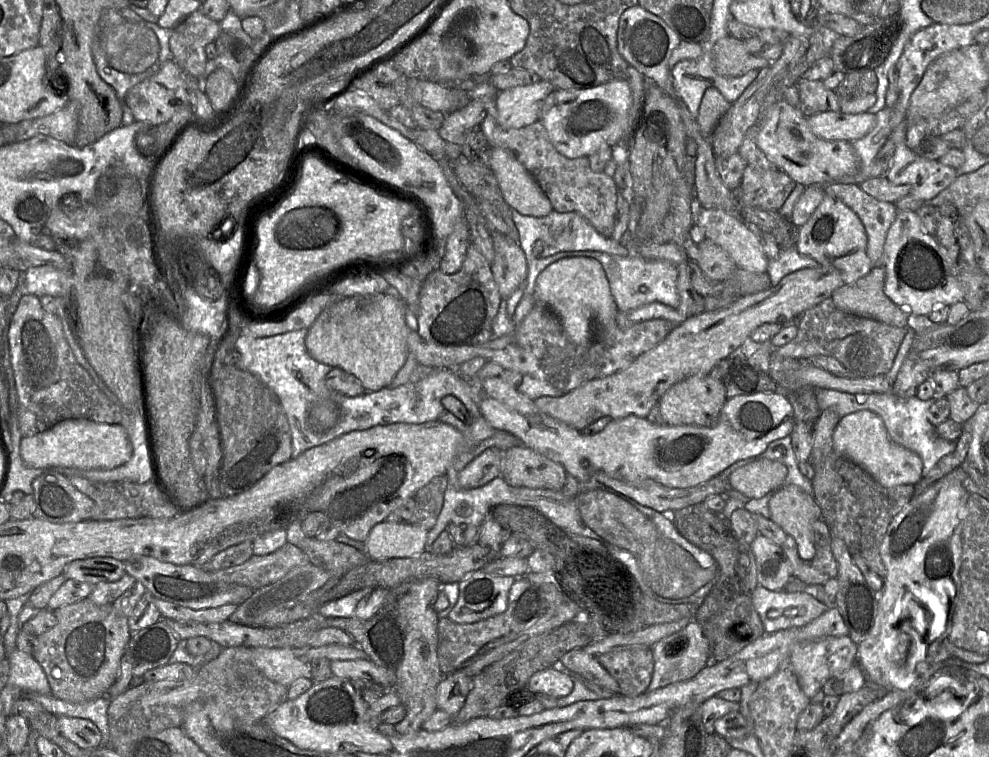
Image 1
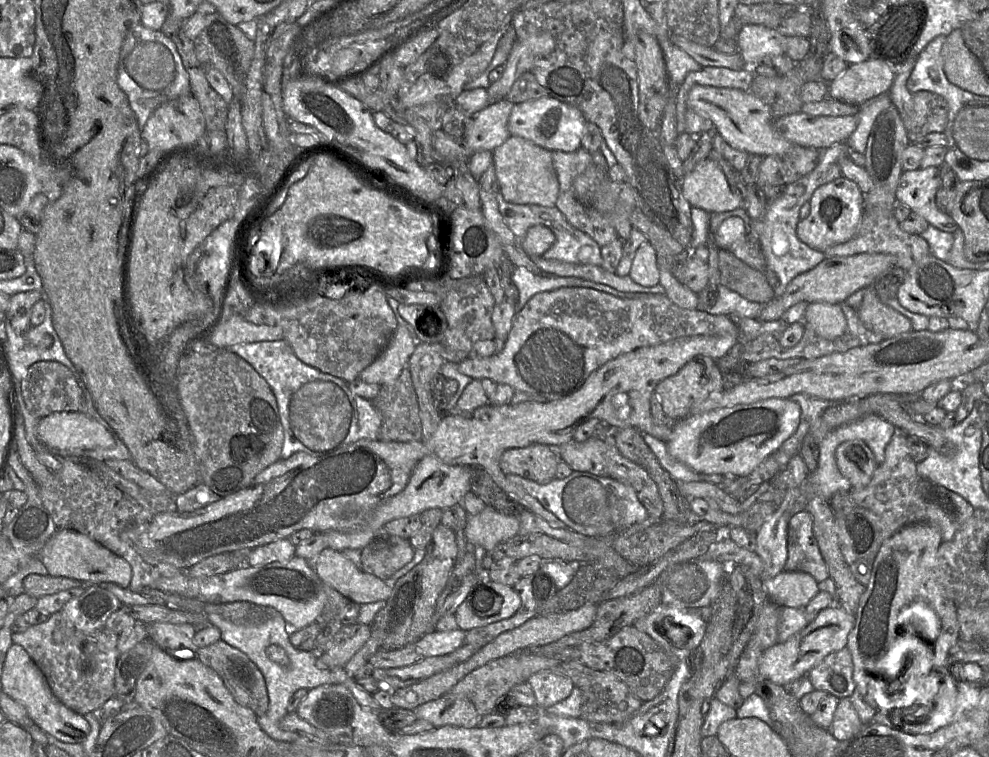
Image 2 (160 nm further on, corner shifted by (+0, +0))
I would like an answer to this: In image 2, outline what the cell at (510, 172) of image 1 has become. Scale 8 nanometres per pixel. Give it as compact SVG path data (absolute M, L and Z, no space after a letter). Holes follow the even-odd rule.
M510 136L502 145L492 151L492 159L503 198L513 204L556 206L559 183L551 151L519 136Z

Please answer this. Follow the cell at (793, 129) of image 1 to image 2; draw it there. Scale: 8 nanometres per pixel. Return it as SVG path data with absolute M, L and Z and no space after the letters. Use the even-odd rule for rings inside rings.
M695 85L689 92L688 107L703 118L710 120L713 128L721 134L731 147L748 154L756 154L763 157L771 155L783 156L790 153L795 147L801 147L786 140L776 130L775 119L770 107L750 92L736 88L717 88L712 86Z

